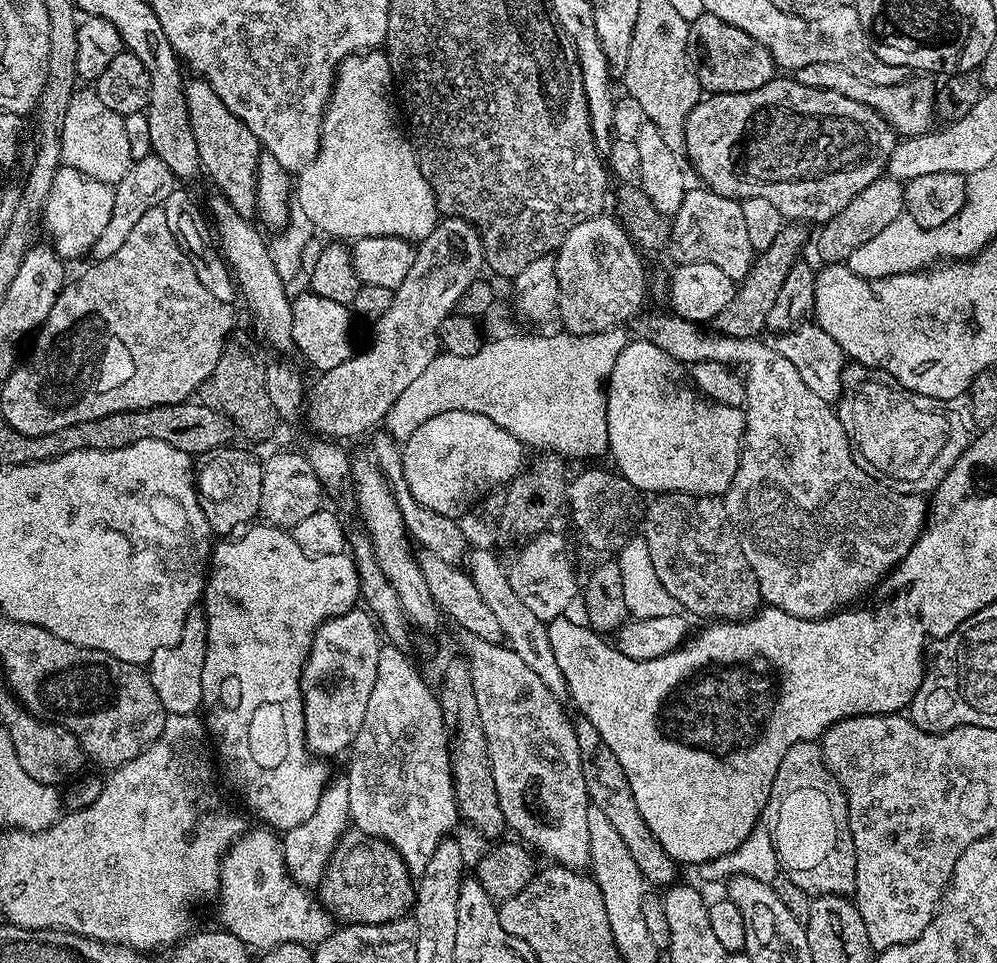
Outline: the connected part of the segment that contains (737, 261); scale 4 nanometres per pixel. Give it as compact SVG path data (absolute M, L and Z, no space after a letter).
M707 186L689 187L682 204L670 220L670 253L677 265L710 262L732 280L739 281L750 270L754 259L754 242L746 234L740 201L713 192Z

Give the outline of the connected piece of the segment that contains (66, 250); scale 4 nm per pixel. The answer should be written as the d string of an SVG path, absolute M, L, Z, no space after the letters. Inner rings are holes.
M63 166L56 171L54 186L50 186L50 198L44 203L42 228L48 231L51 247L65 261L71 262L91 253L94 242L102 238L102 230L106 230L110 222L110 214L114 214L115 193L113 185L98 182L85 172Z

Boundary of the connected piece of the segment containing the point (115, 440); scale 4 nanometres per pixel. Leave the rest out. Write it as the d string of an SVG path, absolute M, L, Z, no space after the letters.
M199 402L163 404L153 408L110 414L106 418L77 424L70 432L73 436L70 448L71 450L86 450L87 448L110 450L111 448L125 448L134 442L142 442L146 438L158 438L158 442L166 442L193 458L199 458L203 452L231 445L232 432L234 433L232 421L210 406Z

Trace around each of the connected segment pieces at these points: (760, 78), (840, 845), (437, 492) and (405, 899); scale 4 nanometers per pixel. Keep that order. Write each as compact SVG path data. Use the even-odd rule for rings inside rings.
M703 12L698 18L691 20L688 26L688 42L694 46L694 71L701 89L705 93L749 92L766 86L778 72L772 55L750 34L738 30L738 26L730 26L730 22L722 22L722 18L714 18L714 14Z
M799 740L794 746L790 746L790 750L786 750L786 754L782 758L782 762L778 762L778 770L774 774L774 782L770 786L770 794L768 795L767 811L772 812L772 816L776 819L774 823L774 839L776 842L776 857L780 863L780 872L788 875L788 880L796 888L801 888L804 892L809 892L809 897L818 896L847 896L851 897L856 890L856 851L854 850L854 838L850 834L850 826L848 825L848 800L844 796L844 792L840 788L840 783L832 777L832 771L826 766L824 761L824 752L820 749L819 743L814 740Z
M446 410L442 414L434 414L434 418L426 418L426 422L422 422L422 426L418 426L418 430L414 430L414 434L410 434L410 438L403 441L402 469L417 502L427 510L456 518L459 517L459 512L466 511L484 491L483 496L493 486L504 486L512 481L525 467L524 452L525 445L518 438L514 438L514 434L502 430L502 426L490 422L490 418L477 412Z
M363 834L351 835L342 835L336 849L332 851L332 857L328 860L324 876L320 879L319 903L340 922L388 924L391 920L400 920L403 912L407 908L409 911L414 904L414 880L408 871L406 862L385 840L374 840Z

